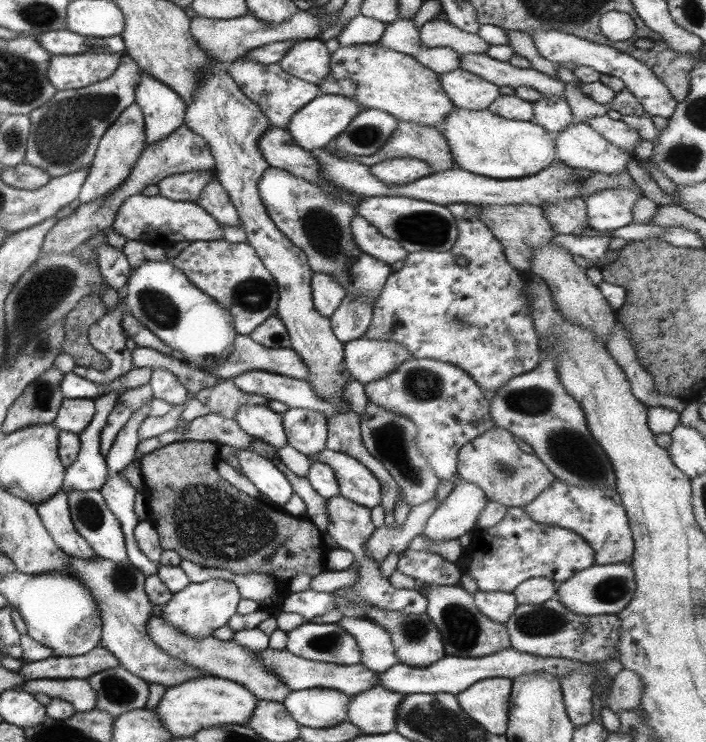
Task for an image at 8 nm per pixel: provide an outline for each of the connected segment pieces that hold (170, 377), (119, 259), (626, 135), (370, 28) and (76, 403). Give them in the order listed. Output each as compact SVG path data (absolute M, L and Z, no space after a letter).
M165 367L153 369L148 383L151 387L152 398L161 399L171 406L183 404L187 399L193 397L179 383L177 377Z
M99 243L97 261L100 264L97 271L101 275L101 281L112 290L123 289L129 274L129 263L123 251L107 243Z
M606 114L587 118L585 122L607 142L631 154L640 140L637 130L627 126L621 119L612 120Z
M356 15L347 21L341 32L336 36L339 46L354 44L373 44L380 39L385 28L384 22L371 17Z
M63 399L57 416L50 424L61 432L71 432L78 436L91 421L94 412L91 399Z

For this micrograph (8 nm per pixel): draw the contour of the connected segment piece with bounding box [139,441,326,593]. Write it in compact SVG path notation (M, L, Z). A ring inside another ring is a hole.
M181 441L169 443L157 450L145 454L141 460L139 460L139 468L141 476L144 482L144 489L146 492L146 510L148 512L148 520L150 520L153 527L157 531L159 536L160 547L162 550L173 550L183 560L189 560L193 564L199 564L203 568L220 568L223 570L228 570L233 574L249 574L251 572L265 573L269 577L275 579L277 587L279 587L279 592L286 592L287 582L289 579L303 573L309 575L311 578L315 575L321 573L325 570L325 551L326 546L322 541L322 532L318 531L309 521L305 520L304 517L291 517L280 509L270 505L267 502L263 502L261 499L251 498L243 492L239 492L232 484L229 484L226 480L223 480L217 470L215 470L215 465L218 460L219 445L215 442L197 442L197 441Z

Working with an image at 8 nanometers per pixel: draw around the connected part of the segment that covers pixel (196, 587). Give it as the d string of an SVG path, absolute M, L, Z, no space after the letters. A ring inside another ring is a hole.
M209 579L202 583L189 583L183 590L172 593L162 605L159 617L188 638L206 638L213 630L227 624L229 617L236 613L240 599L237 587L229 580Z

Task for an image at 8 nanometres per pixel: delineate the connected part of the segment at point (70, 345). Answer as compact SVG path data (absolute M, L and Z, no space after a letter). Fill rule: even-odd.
M86 295L63 319L63 341L59 352L69 354L77 366L104 370L109 361L87 341L87 330L106 312L96 295Z

